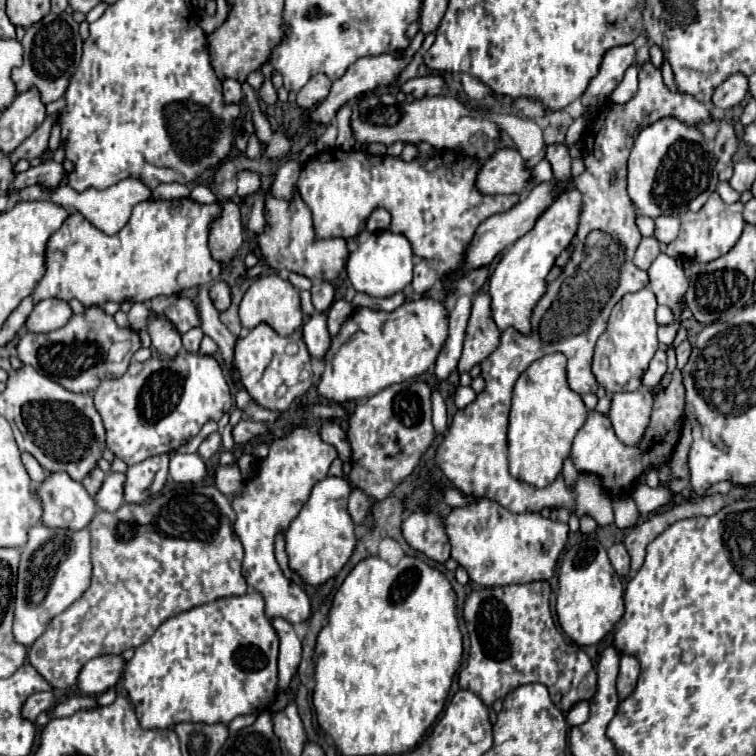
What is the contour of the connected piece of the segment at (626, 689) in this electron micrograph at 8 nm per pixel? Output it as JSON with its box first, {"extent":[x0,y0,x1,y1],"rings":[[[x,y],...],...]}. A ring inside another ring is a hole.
{"extent":[618,654,640,700],"rings":[[[624,654],[620,658],[620,674],[618,674],[618,696],[620,696],[620,700],[624,700],[626,696],[632,694],[638,676],[640,676],[640,662],[634,656]]]}

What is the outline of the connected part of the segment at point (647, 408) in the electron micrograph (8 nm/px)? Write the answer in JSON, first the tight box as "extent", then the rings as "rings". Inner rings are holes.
{"extent":[608,390,652,446],"rings":[[[636,390],[612,396],[612,408],[608,418],[612,420],[616,436],[624,444],[636,446],[642,440],[652,414],[652,404],[652,392]]]}

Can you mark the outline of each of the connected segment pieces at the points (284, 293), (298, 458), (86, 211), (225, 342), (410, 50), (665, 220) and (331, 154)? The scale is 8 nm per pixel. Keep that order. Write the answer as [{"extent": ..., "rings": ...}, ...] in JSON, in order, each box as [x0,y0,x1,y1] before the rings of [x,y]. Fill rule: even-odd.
[{"extent":[240,274,302,336],"rings":[[[278,274],[260,276],[252,282],[252,286],[246,290],[242,302],[240,302],[240,320],[242,326],[254,328],[262,322],[272,326],[280,336],[290,336],[296,328],[302,326],[302,308],[300,308],[300,292],[288,284],[288,280],[282,280]]]},{"extent":[232,418,338,624],"rings":[[[314,418],[308,424],[294,426],[290,434],[274,438],[270,442],[270,452],[266,458],[258,460],[256,474],[244,480],[240,494],[232,498],[232,508],[236,512],[234,532],[238,534],[244,546],[242,576],[248,586],[258,590],[266,602],[268,618],[284,618],[290,624],[306,622],[310,618],[310,600],[306,592],[292,584],[280,570],[274,558],[274,540],[276,536],[290,526],[298,516],[300,508],[306,504],[312,486],[328,476],[332,460],[338,456],[336,448],[322,440],[320,428],[330,422],[326,418]]]},{"extent":[52,178,152,234],"rings":[[[128,178],[122,180],[106,190],[96,190],[96,188],[88,188],[84,192],[76,192],[74,188],[70,188],[68,184],[60,184],[54,192],[52,192],[52,202],[68,208],[68,210],[78,210],[80,214],[84,214],[98,230],[106,232],[106,234],[116,234],[120,232],[120,228],[124,228],[124,224],[128,222],[128,216],[132,214],[132,208],[136,204],[140,204],[142,200],[148,200],[152,196],[152,188],[146,186],[142,180],[136,178]]]},{"extent":[196,286,236,368],"rings":[[[206,286],[198,288],[196,306],[198,306],[198,316],[200,316],[200,328],[202,328],[202,332],[208,334],[218,344],[220,354],[224,358],[224,364],[226,364],[226,368],[230,368],[236,336],[220,322],[218,310],[214,308],[214,304],[212,304],[212,300],[208,296],[208,288]]]},{"extent":[312,32,424,124],"rings":[[[418,32],[418,34],[414,36],[414,40],[410,42],[410,46],[404,48],[404,50],[386,52],[386,54],[380,54],[380,56],[364,56],[364,58],[356,60],[356,62],[346,70],[346,74],[344,74],[340,80],[336,80],[336,82],[332,84],[332,90],[330,90],[328,98],[320,104],[320,108],[316,108],[316,112],[312,112],[312,120],[322,122],[322,124],[330,124],[330,122],[334,120],[334,116],[336,116],[336,110],[338,110],[342,104],[346,104],[348,100],[356,98],[358,94],[370,92],[370,90],[374,90],[376,86],[388,86],[388,84],[394,84],[394,82],[398,80],[400,72],[410,64],[410,60],[414,58],[414,54],[420,50],[422,40],[424,40],[424,34]]]},{"extent":[654,216,680,244],"rings":[[[658,216],[654,222],[656,222],[654,236],[656,236],[658,242],[670,244],[678,236],[678,232],[680,232],[678,216]]]},{"extent":[296,148,518,278],"rings":[[[330,148],[326,152],[316,154],[302,166],[296,186],[300,190],[302,200],[312,210],[312,220],[314,220],[314,230],[318,240],[332,238],[332,236],[354,238],[366,228],[368,208],[376,210],[384,206],[392,214],[392,232],[406,236],[408,242],[412,244],[412,252],[420,258],[430,260],[436,272],[440,274],[440,278],[444,278],[450,270],[456,270],[458,264],[462,262],[464,250],[470,244],[480,222],[484,222],[488,216],[502,214],[518,204],[516,194],[482,196],[474,186],[476,168],[478,168],[478,160],[468,158],[464,154],[454,154],[450,150],[442,154],[420,156],[414,162],[404,162],[394,156],[374,156],[366,152],[340,152],[340,148]]]}]

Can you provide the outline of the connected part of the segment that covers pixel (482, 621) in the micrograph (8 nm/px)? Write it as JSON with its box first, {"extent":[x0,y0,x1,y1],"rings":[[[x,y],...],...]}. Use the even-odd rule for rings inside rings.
{"extent":[458,582,596,712],"rings":[[[548,582],[476,588],[468,594],[464,602],[464,622],[470,634],[470,654],[466,668],[462,668],[458,674],[460,688],[474,692],[486,706],[492,706],[494,700],[502,700],[514,688],[530,682],[540,682],[548,688],[552,702],[562,712],[568,712],[574,704],[590,700],[596,694],[596,672],[592,660],[580,646],[564,640],[550,612],[550,594],[552,588]]]}

